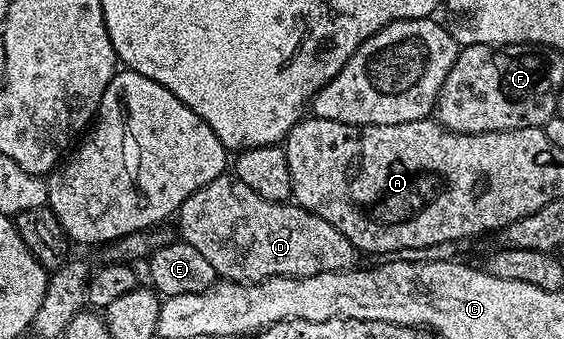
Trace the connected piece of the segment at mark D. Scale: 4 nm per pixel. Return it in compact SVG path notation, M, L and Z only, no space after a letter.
M227 172L223 173L217 180L205 184L205 188L193 192L193 196L184 200L177 211L178 218L178 237L182 241L193 244L193 248L197 248L197 252L201 252L201 256L205 256L205 260L209 260L209 264L213 264L216 275L228 282L263 282L266 278L304 278L305 276L317 276L326 270L350 270L356 265L357 251L354 244L345 236L341 236L341 232L337 232L337 228L333 228L333 224L329 224L329 220L321 220L321 216L317 216L308 210L302 210L301 207L294 204L265 200L261 196L257 196L257 192L253 192L253 188L245 188L245 184L241 184L238 178Z

